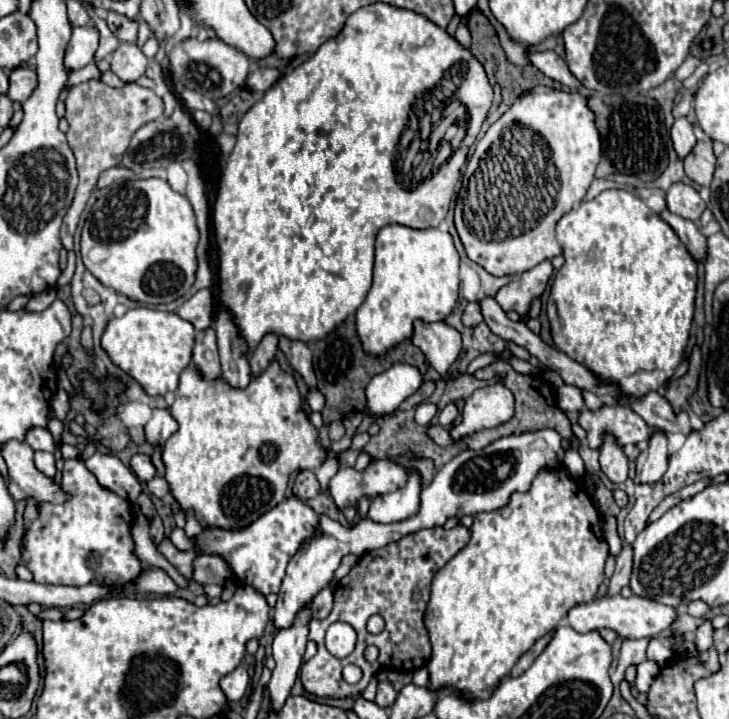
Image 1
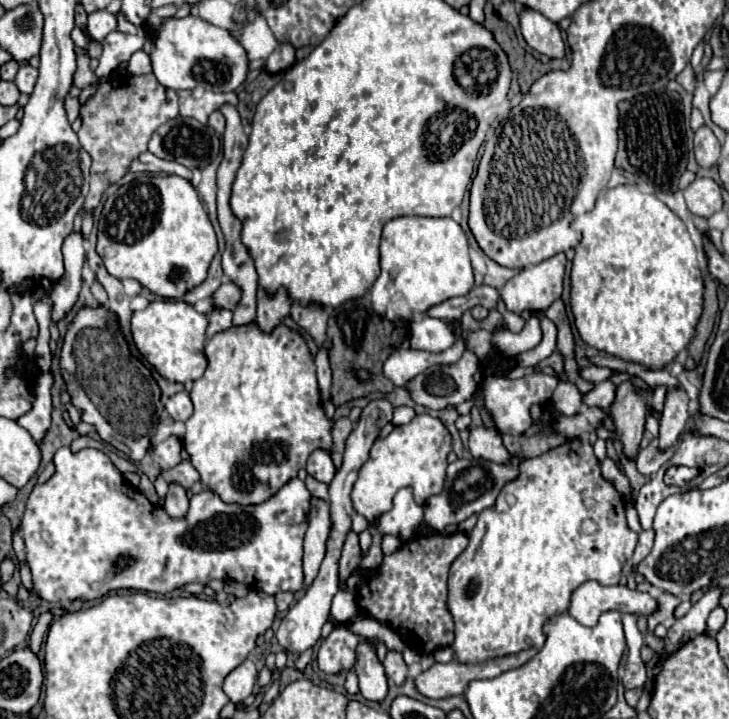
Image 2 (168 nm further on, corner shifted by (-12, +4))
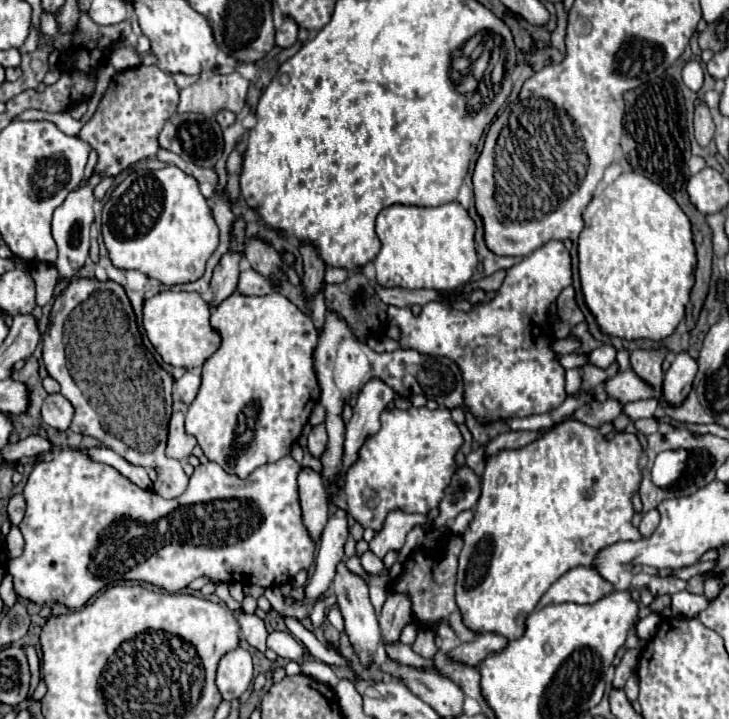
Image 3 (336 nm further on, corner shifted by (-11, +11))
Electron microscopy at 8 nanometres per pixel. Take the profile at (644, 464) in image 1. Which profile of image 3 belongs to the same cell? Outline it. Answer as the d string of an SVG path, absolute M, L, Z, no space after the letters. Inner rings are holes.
M679 352L663 376L663 398L669 404L681 404L697 374L697 362L687 352Z

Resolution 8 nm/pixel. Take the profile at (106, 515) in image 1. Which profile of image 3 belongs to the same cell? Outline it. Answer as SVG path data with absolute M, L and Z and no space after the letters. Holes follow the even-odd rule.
M65 448L59 450L57 454L53 454L51 462L41 462L33 468L27 484L25 484L25 500L27 500L27 512L25 518L21 520L19 528L23 532L25 538L25 550L19 558L9 560L9 574L13 576L13 586L17 596L27 598L31 602L37 604L47 604L51 600L65 604L71 610L79 610L85 606L85 602L97 594L101 588L115 584L117 578L119 580L137 580L137 582L149 582L155 584L167 592L179 592L185 586L189 586L195 578L207 576L213 582L239 582L239 584L257 584L263 588L271 588L271 586L279 586L279 584L287 584L295 578L295 574L303 568L309 568L315 560L315 552L317 552L317 544L311 538L311 534L307 532L305 524L303 524L303 516L301 516L301 506L299 506L299 492L297 492L297 472L299 472L299 464L291 458L285 456L273 464L265 464L261 468L257 468L255 472L251 472L245 480L241 480L237 474L229 474L225 472L219 464L215 462L207 462L207 464L199 464L191 476L189 488L173 500L165 500L159 494L151 492L151 490L143 490L139 486L135 486L129 478L125 478L123 474L119 474L115 468L107 466L107 464L99 464L99 462L91 462L87 460L87 456L79 450L73 448Z

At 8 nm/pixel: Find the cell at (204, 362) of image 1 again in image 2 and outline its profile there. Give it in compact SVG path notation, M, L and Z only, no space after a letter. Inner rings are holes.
M210 311L208 313L208 329L206 337L214 337L216 333L228 331L232 327L232 313L230 311Z

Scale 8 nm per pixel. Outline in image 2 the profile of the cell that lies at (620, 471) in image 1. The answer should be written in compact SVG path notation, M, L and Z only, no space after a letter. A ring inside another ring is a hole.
M622 383L616 389L608 413L616 425L616 439L620 439L624 455L630 461L636 461L644 433L644 417L648 413L646 393L636 391L630 383Z

